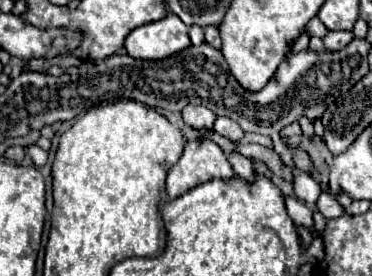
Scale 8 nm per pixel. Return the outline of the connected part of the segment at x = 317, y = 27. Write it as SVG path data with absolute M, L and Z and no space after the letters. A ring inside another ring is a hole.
M311 18L307 24L305 24L305 32L309 36L317 36L317 38L323 38L327 34L325 30L325 24L319 20L319 18Z

